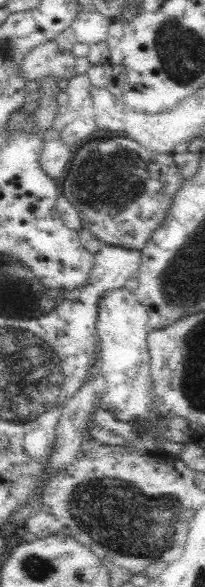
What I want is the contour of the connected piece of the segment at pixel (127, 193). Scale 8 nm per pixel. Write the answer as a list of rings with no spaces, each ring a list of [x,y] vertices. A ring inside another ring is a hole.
[[[103,135],[76,148],[65,176],[59,181],[62,194],[77,211],[80,223],[96,238],[114,246],[142,250],[151,234],[163,223],[173,197],[186,180],[187,163],[184,156],[165,156],[144,150],[130,139]]]

